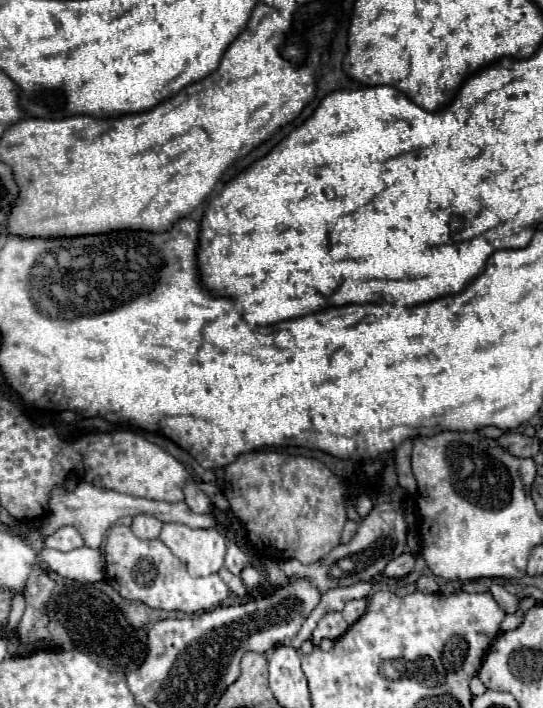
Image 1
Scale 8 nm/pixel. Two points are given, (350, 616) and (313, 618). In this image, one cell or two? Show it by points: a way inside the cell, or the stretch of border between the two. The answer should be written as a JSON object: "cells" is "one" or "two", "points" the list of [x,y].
{"cells":"two","points":[[340,612],[343,611],[343,608],[345,607],[345,604],[347,602],[350,602],[354,599],[368,598]]}

